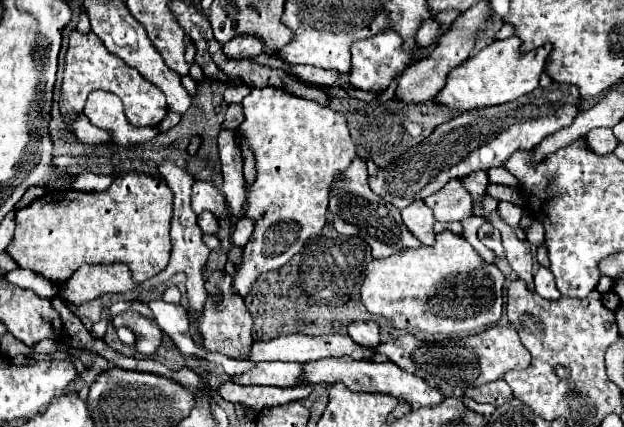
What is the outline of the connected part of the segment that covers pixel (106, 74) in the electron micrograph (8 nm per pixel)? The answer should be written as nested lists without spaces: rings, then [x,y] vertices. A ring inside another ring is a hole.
[[[73,30],[69,34],[69,50],[65,54],[65,76],[61,82],[61,96],[59,96],[59,110],[63,116],[63,124],[67,132],[71,132],[71,122],[83,112],[85,100],[93,90],[107,90],[121,98],[123,112],[129,124],[133,126],[159,126],[159,122],[167,114],[165,94],[147,82],[135,68],[127,66],[119,56],[111,54],[103,42],[95,34],[81,34]]]

